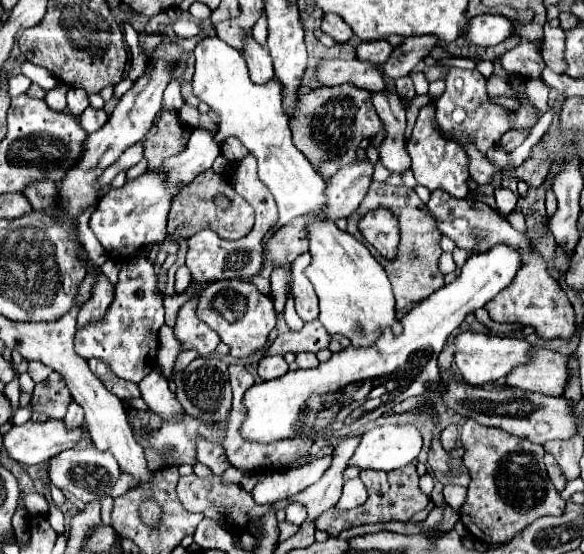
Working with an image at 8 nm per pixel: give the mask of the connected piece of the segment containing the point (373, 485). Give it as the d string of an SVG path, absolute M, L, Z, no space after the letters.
M413 463L407 465L407 467L399 467L395 471L389 471L389 473L363 469L361 471L361 481L365 483L365 487L369 491L369 499L361 507L347 509L347 511L337 509L337 507L327 509L317 519L317 529L327 532L332 537L337 537L340 532L353 527L353 525L379 523L379 521L409 521L413 517L413 513L425 509L427 503L429 503L429 497L419 489L419 475L417 475L417 469L415 469Z

